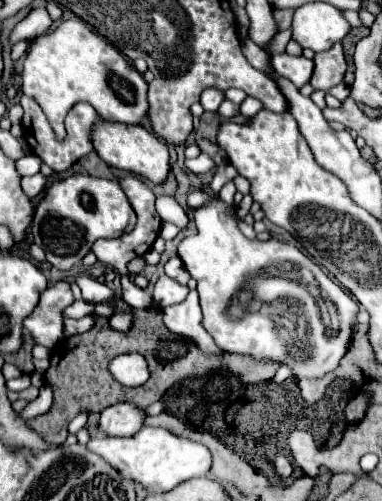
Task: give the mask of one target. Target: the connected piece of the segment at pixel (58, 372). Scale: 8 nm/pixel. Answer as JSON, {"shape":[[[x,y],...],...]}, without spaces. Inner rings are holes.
{"shape":[[[132,309],[132,325],[128,331],[116,331],[110,327],[110,317],[102,317],[92,313],[96,319],[92,329],[74,335],[70,339],[62,339],[54,349],[50,357],[50,367],[44,373],[44,379],[54,387],[54,403],[48,413],[28,421],[30,427],[34,427],[48,443],[62,443],[68,437],[68,423],[82,411],[96,411],[100,413],[102,409],[122,403],[122,401],[132,401],[140,409],[146,409],[148,405],[156,403],[172,385],[188,379],[188,377],[200,377],[210,371],[230,371],[234,377],[238,377],[242,383],[262,383],[268,381],[278,365],[270,361],[254,361],[252,357],[238,357],[224,353],[222,357],[206,357],[200,353],[196,345],[190,341],[170,333],[164,323],[162,323],[162,313],[148,313],[146,309]],[[122,353],[140,353],[150,371],[150,379],[140,385],[140,387],[124,387],[120,385],[112,373],[108,371],[108,363],[122,355]]]}

